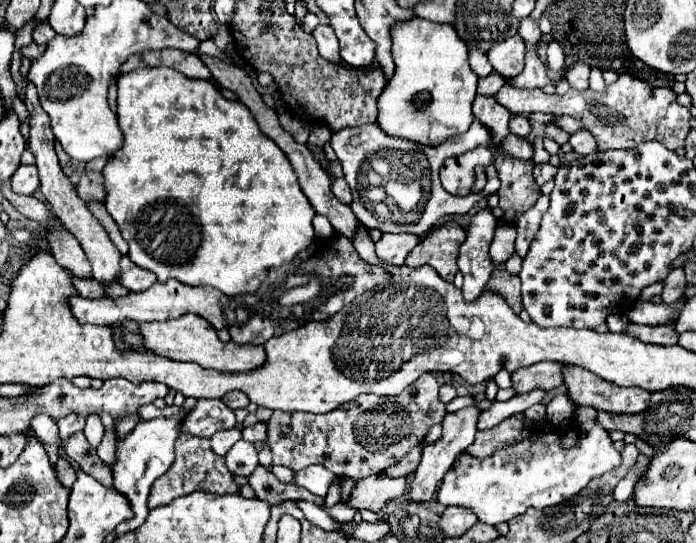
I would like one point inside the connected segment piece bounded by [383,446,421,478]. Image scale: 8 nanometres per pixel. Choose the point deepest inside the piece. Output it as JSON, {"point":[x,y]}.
{"point":[411,461]}

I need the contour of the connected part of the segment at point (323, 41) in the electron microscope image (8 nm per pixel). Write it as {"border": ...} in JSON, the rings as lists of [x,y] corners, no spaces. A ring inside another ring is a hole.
{"border":[[[317,26],[315,32],[313,32],[315,40],[317,40],[317,46],[319,46],[319,54],[329,60],[329,62],[335,62],[339,64],[341,62],[341,56],[339,56],[339,42],[337,42],[337,36],[333,32],[331,26]]]}

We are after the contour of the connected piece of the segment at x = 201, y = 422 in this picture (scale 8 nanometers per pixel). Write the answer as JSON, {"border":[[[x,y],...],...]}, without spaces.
{"border":[[[199,400],[197,406],[187,414],[181,432],[211,438],[219,430],[235,428],[235,424],[235,412],[227,408],[221,400]]]}

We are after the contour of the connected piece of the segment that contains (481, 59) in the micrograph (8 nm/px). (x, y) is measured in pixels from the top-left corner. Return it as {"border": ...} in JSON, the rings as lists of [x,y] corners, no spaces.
{"border":[[[469,48],[469,64],[477,76],[489,76],[493,72],[493,66],[489,64],[487,54],[477,48]]]}

